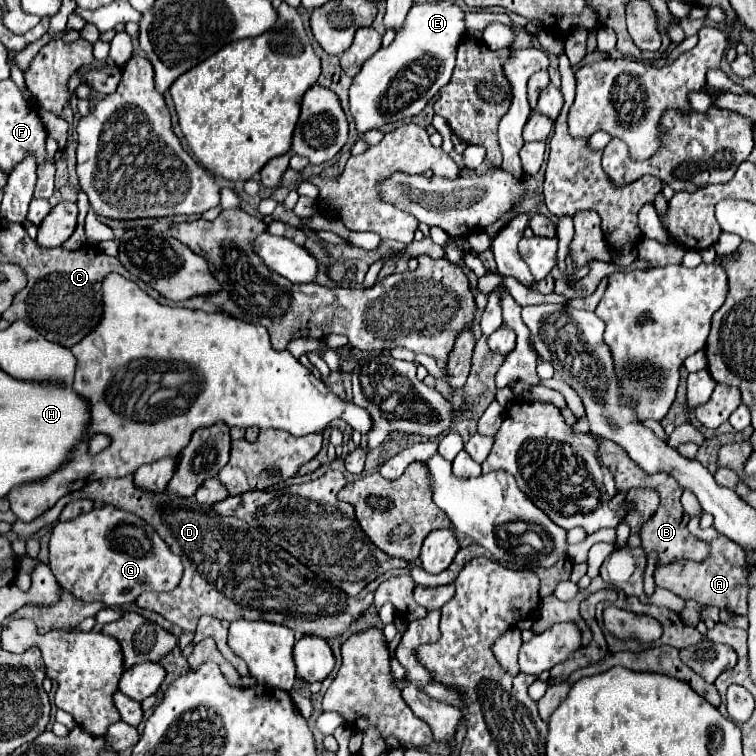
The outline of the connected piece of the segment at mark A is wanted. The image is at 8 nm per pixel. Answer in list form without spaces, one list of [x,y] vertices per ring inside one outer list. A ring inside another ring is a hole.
[[[692,517],[692,535],[710,545],[710,557],[704,561],[678,561],[666,567],[658,567],[654,573],[656,585],[670,589],[682,599],[688,597],[704,605],[726,609],[728,613],[748,615],[748,589],[744,583],[744,579],[748,579],[746,551],[738,543],[732,543],[728,537],[716,533],[714,529],[700,529],[698,519],[700,517]]]

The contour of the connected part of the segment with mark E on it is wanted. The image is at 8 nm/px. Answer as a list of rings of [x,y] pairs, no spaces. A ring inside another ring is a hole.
[[[452,1],[412,5],[394,41],[386,49],[376,51],[354,77],[350,87],[350,113],[354,115],[356,129],[364,133],[374,127],[380,129],[384,123],[420,113],[426,103],[450,81],[456,61],[456,47],[464,33],[464,11],[460,11]],[[414,65],[424,71],[416,73],[412,69]]]

